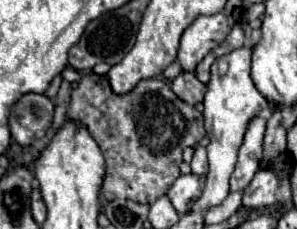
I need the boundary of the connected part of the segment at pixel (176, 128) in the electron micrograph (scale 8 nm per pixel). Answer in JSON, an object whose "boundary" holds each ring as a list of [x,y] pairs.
{"boundary":[[[94,72],[82,74],[82,80],[78,86],[72,90],[72,100],[68,106],[68,118],[82,120],[92,138],[98,142],[104,158],[106,158],[106,176],[104,176],[104,186],[102,186],[102,196],[110,202],[116,198],[128,198],[136,200],[140,204],[154,204],[158,198],[166,194],[170,184],[180,176],[180,164],[182,164],[182,150],[188,146],[196,146],[204,136],[204,116],[198,112],[194,106],[182,102],[168,82],[150,78],[142,80],[132,92],[118,96],[110,90],[108,78],[98,76]]]}

